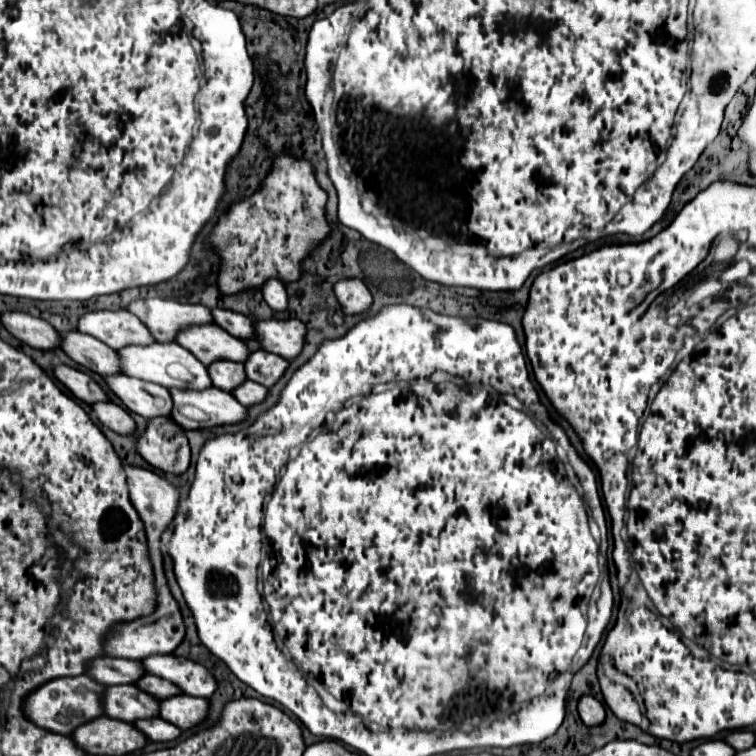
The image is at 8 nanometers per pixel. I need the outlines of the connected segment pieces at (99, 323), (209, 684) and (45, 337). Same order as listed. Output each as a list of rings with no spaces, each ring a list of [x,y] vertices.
[[[100,310],[100,312],[86,312],[80,322],[78,330],[90,334],[114,350],[122,350],[122,346],[156,342],[150,330],[130,314],[128,310]]]
[[[150,656],[142,660],[142,664],[146,666],[148,674],[174,682],[178,688],[182,688],[184,694],[190,694],[190,696],[212,698],[218,688],[214,674],[206,666],[186,660],[186,658]]]
[[[4,312],[2,322],[14,338],[22,340],[32,348],[38,348],[38,350],[60,348],[58,346],[60,332],[42,318],[34,318],[24,312]]]

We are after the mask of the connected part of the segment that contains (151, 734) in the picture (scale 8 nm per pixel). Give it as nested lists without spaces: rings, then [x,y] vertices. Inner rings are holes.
[[[162,718],[138,720],[138,722],[134,722],[134,726],[140,728],[154,742],[172,742],[172,740],[176,740],[182,734],[180,728],[176,728],[174,724],[170,724],[170,722],[162,720]]]

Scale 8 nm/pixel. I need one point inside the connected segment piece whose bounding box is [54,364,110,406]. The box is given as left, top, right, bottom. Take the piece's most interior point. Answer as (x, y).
(81, 385)

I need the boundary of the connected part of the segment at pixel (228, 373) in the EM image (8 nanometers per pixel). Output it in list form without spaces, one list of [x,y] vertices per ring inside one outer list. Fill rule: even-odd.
[[[214,362],[208,366],[210,378],[216,388],[220,390],[234,390],[234,386],[240,386],[240,382],[246,382],[244,366],[238,362]]]

